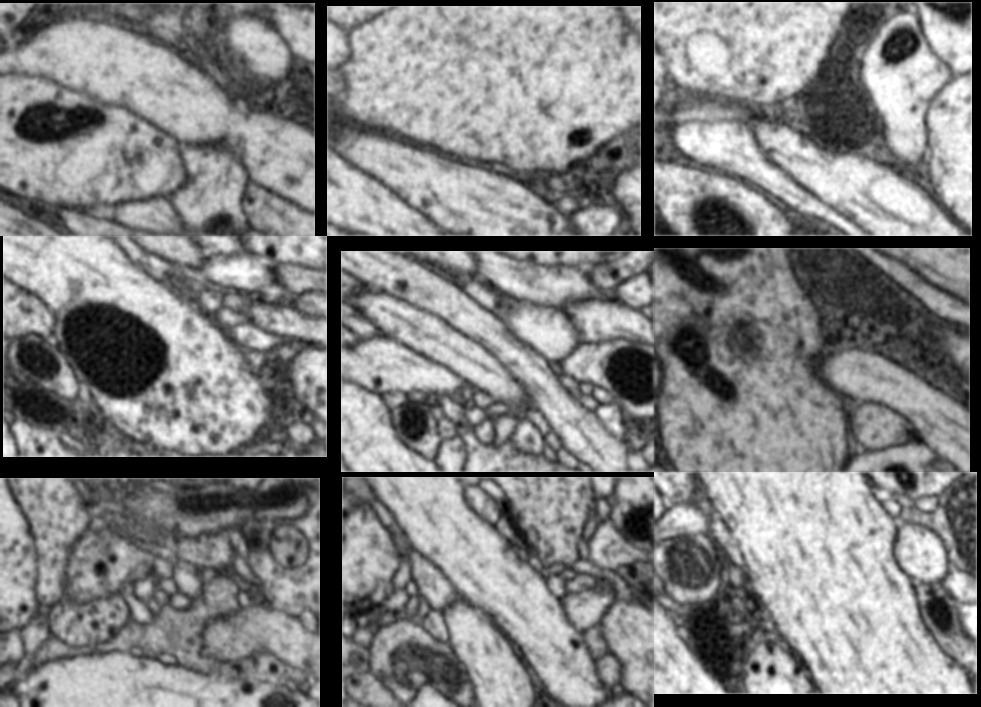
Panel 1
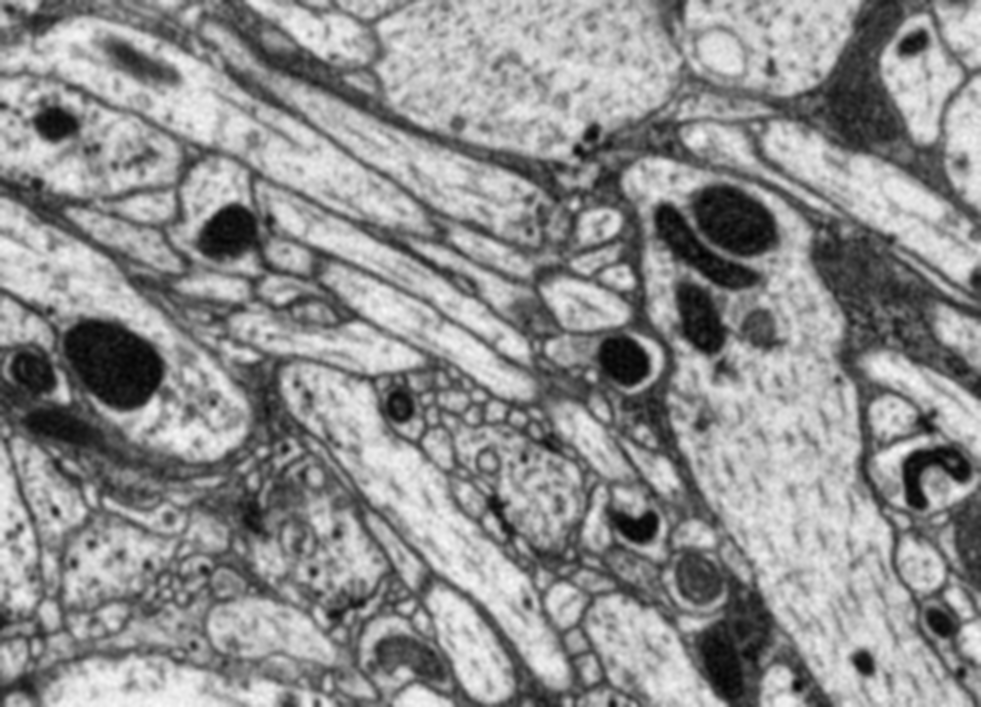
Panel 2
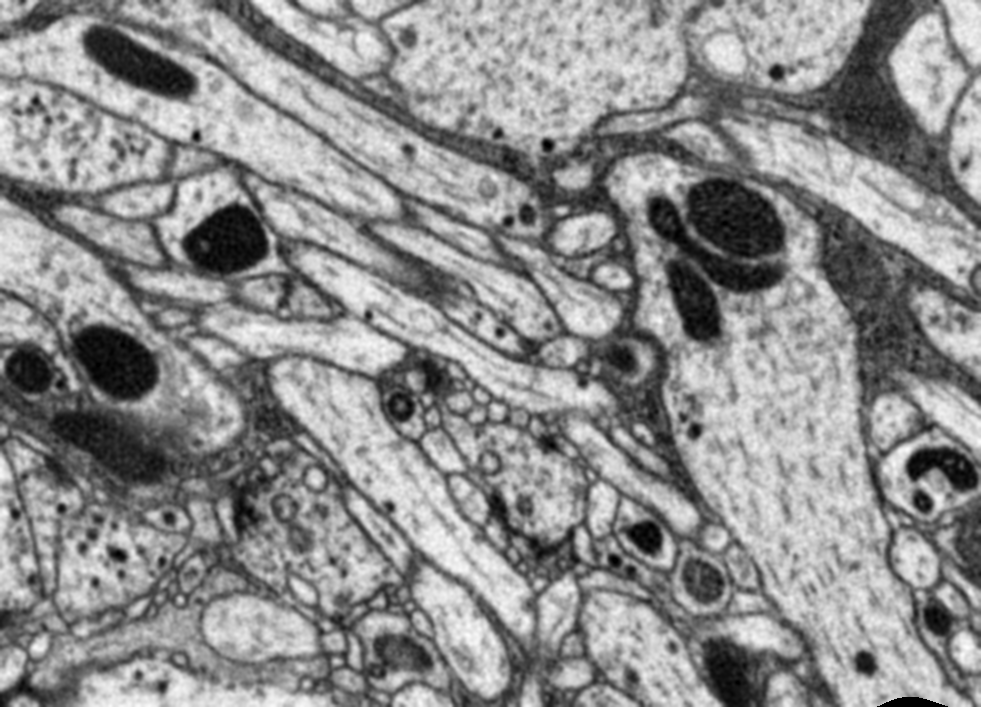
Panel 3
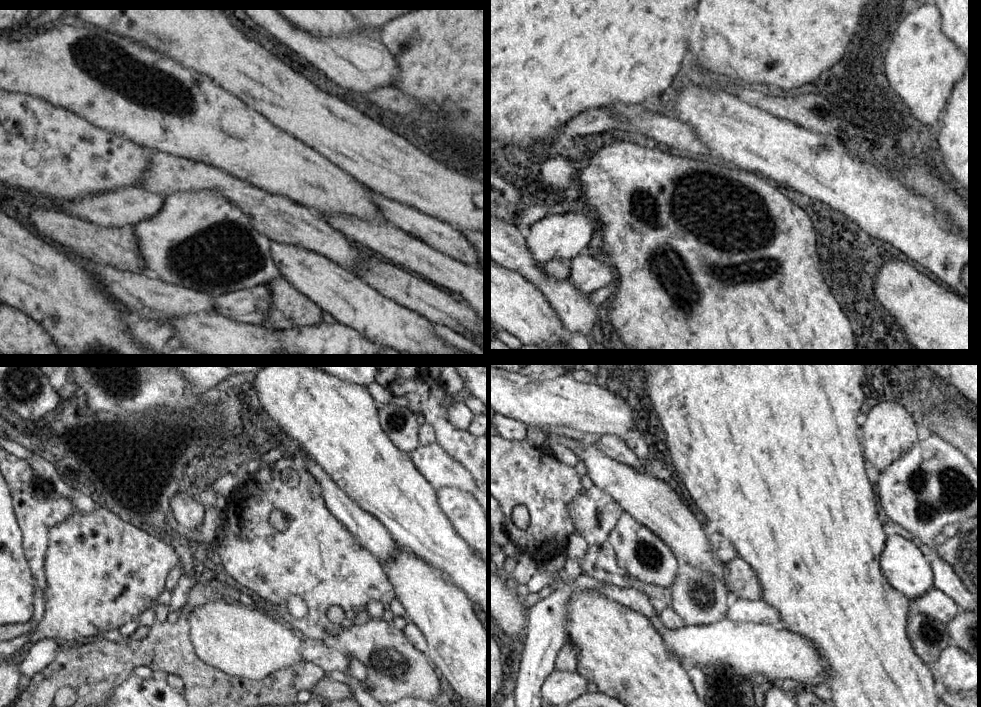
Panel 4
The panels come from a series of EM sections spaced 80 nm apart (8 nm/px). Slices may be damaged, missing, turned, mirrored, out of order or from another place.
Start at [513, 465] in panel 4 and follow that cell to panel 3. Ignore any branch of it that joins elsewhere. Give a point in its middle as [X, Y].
[533, 470]

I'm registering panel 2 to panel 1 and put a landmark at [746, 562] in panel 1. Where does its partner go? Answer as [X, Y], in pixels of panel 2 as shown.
[751, 576]

